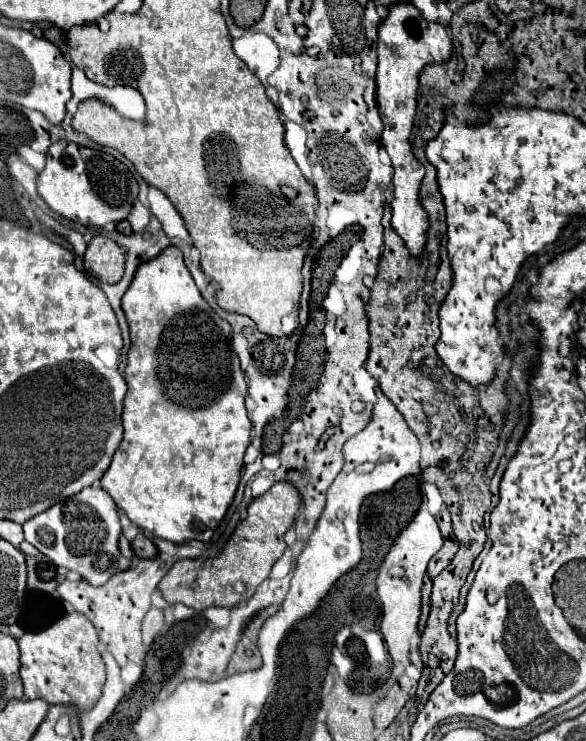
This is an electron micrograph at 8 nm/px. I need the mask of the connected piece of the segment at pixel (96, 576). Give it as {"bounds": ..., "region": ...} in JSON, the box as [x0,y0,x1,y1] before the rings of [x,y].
{"bounds":[23,483,121,585],"region":[[[95,483],[91,489],[83,489],[83,493],[71,497],[71,501],[61,501],[59,505],[53,505],[51,509],[35,515],[31,521],[23,523],[25,541],[39,549],[57,567],[79,573],[91,585],[103,585],[117,571],[117,541],[121,535],[117,515],[119,511],[109,493]]]}

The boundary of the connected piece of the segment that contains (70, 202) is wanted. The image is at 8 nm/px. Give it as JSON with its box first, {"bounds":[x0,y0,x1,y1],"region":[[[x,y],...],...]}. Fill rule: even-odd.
{"bounds":[37,141,137,227],"region":[[[57,141],[47,151],[47,165],[37,177],[37,191],[55,213],[59,213],[71,221],[77,221],[81,225],[103,227],[105,223],[111,223],[111,221],[117,223],[117,221],[127,219],[127,215],[133,207],[133,201],[137,199],[137,179],[127,169],[127,165],[117,161],[113,155],[95,151],[89,147],[71,145],[71,141]]]}

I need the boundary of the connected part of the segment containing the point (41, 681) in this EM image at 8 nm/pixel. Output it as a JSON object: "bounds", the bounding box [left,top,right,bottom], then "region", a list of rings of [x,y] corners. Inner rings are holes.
{"bounds":[17,613,105,711],"region":[[[81,613],[63,615],[59,621],[55,621],[45,631],[23,633],[23,637],[17,639],[17,643],[19,643],[19,651],[21,651],[19,675],[25,685],[27,699],[45,699],[49,705],[71,703],[79,711],[83,711],[83,709],[93,707],[95,701],[101,697],[101,687],[105,683],[105,665],[103,665],[101,653],[99,653],[99,639],[97,639],[97,631],[91,625],[91,621],[87,617],[83,617]]]}

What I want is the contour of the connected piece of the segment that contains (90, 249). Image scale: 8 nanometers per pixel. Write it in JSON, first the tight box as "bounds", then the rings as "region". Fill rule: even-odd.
{"bounds":[85,235,125,283],"region":[[[95,235],[85,251],[85,271],[103,283],[115,283],[125,271],[125,253],[103,235]]]}

